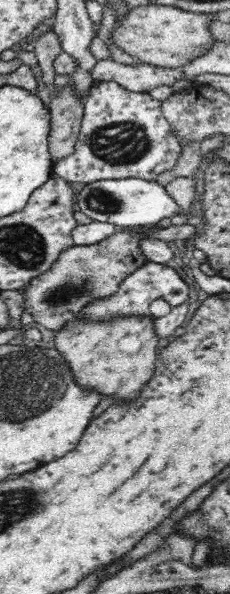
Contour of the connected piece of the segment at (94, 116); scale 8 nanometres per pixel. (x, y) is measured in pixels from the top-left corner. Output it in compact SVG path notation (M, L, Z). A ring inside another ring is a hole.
M96 81L90 86L84 99L84 115L80 133L70 152L62 159L54 161L53 174L68 183L87 184L96 180L121 180L129 177L139 180L155 181L161 172L175 166L183 144L176 140L172 128L161 114L160 102L149 93L127 90L115 81Z

